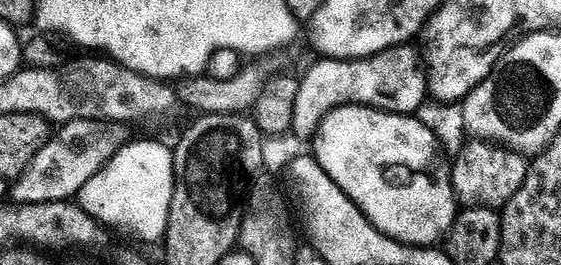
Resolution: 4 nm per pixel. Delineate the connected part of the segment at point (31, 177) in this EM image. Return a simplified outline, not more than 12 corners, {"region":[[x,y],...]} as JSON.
{"region":[[91,118],[50,139],[16,185],[28,203],[75,198],[126,143],[126,129]]}

